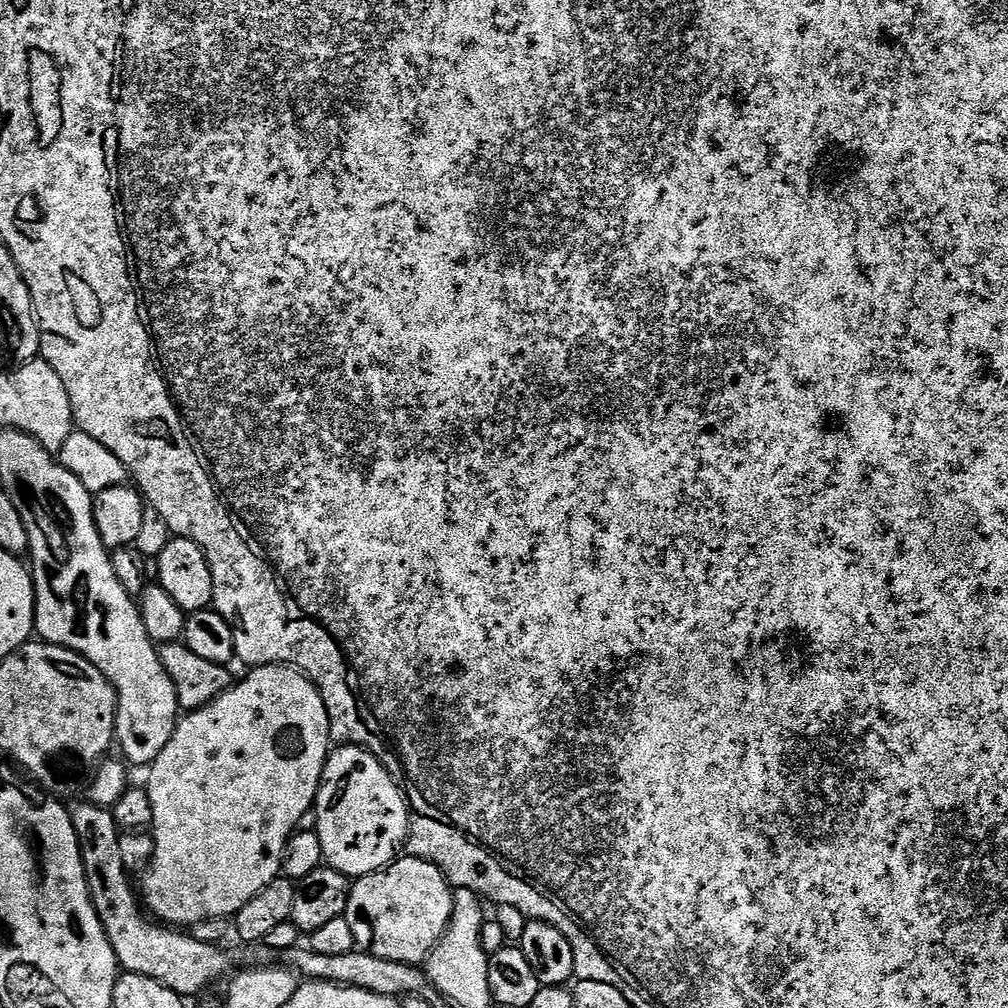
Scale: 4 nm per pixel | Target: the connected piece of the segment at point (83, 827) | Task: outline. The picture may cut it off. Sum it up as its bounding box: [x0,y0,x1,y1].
[71,802,229,998]

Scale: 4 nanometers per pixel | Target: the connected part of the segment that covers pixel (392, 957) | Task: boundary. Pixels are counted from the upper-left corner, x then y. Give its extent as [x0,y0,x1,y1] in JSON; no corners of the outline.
[343,854,453,966]

